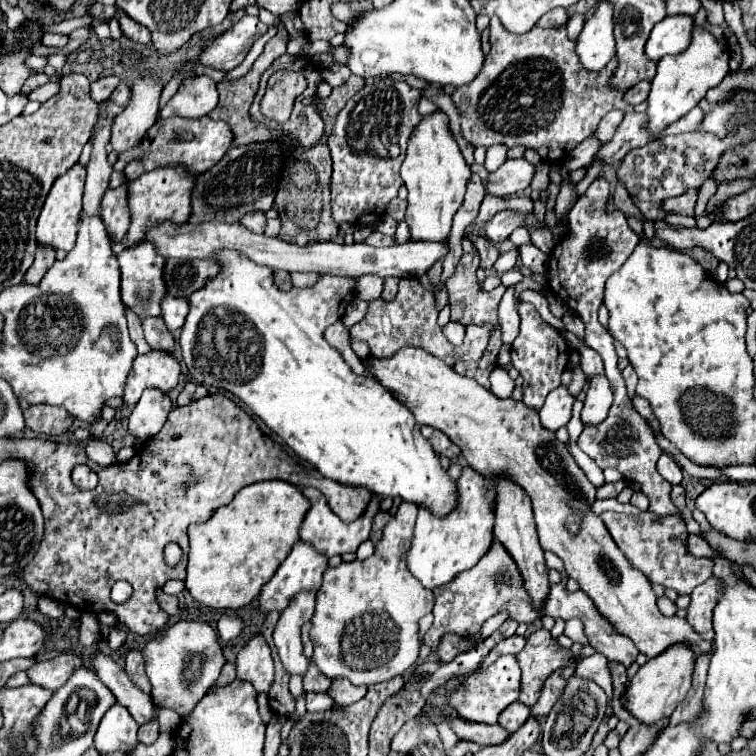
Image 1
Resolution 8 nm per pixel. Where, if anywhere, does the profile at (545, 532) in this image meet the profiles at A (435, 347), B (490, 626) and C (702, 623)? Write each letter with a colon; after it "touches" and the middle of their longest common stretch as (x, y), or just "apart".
A: touches (413, 346)
B: apart
C: touches (697, 632)

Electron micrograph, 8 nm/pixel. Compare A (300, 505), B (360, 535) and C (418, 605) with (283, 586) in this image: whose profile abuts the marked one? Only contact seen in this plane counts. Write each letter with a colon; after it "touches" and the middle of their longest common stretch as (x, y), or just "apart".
A: touches (277, 568)
B: touches (314, 547)
C: touches (322, 578)

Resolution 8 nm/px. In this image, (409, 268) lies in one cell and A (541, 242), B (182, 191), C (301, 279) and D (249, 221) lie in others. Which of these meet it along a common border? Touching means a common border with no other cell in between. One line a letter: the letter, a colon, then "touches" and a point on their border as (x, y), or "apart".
A: apart
B: touches (163, 222)
C: touches (304, 270)
D: touches (249, 229)

